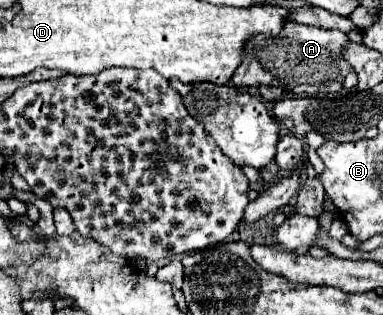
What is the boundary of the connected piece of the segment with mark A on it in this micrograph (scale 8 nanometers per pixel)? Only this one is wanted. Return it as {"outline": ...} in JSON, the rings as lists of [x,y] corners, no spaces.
{"outline":[[[286,22],[278,36],[256,34],[242,48],[242,64],[232,74],[236,86],[278,86],[296,96],[326,96],[336,94],[342,88],[342,78],[350,72],[350,64],[342,58],[340,48],[348,36],[338,30],[322,30],[316,26],[304,26]]]}

